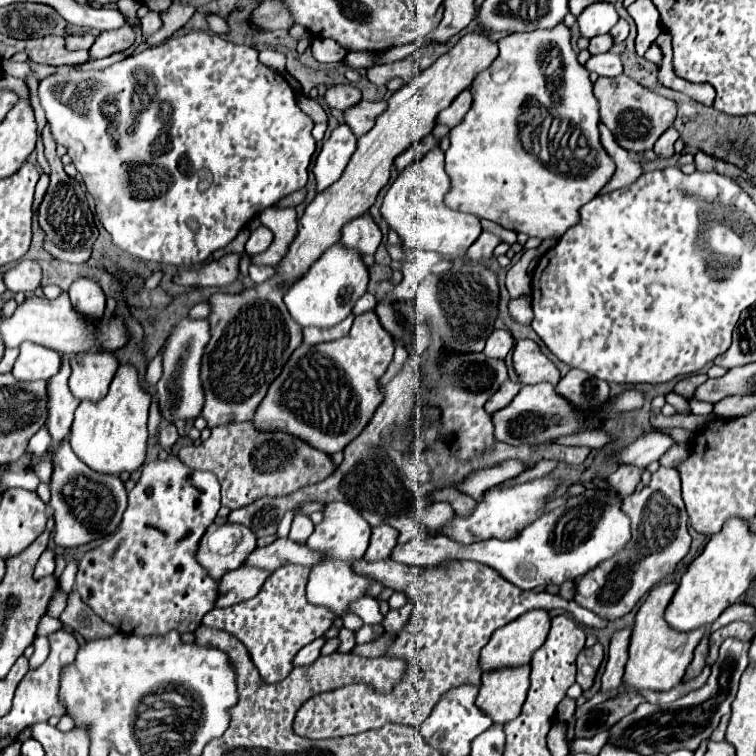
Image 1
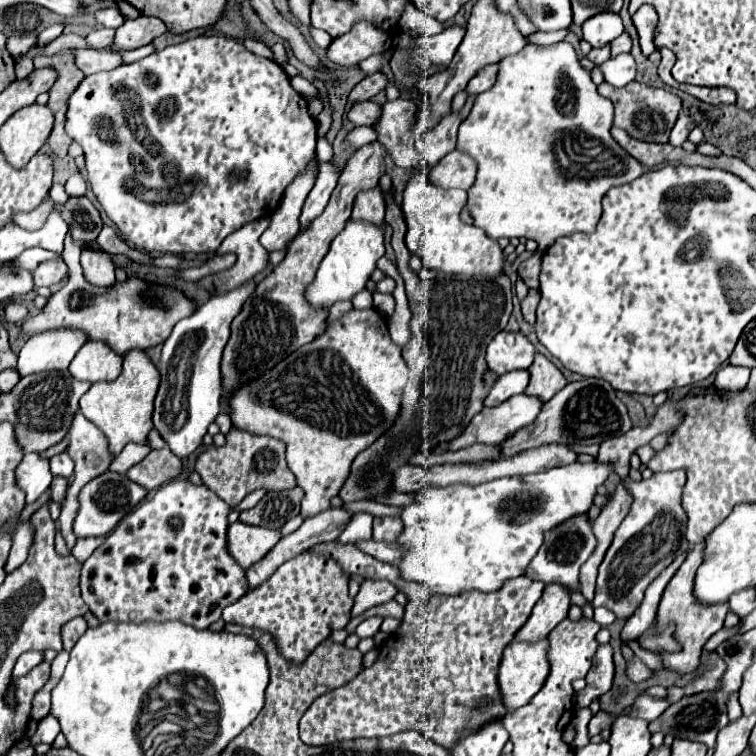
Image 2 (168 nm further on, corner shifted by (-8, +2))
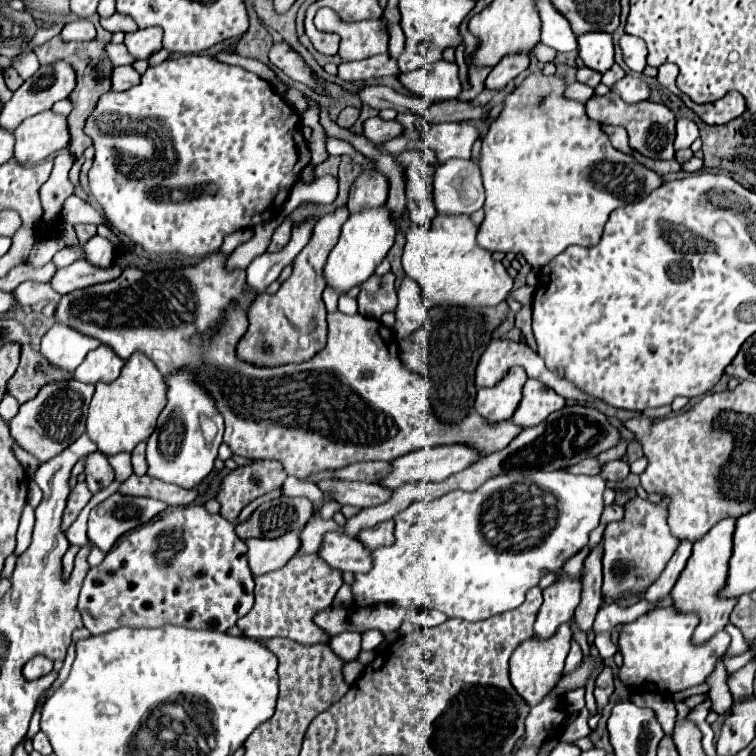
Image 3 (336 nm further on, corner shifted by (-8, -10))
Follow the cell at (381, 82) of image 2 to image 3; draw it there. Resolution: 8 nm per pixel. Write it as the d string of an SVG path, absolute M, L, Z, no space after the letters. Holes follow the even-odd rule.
M347 106L347 108L339 114L337 124L343 126L343 128L351 128L351 126L355 124L355 120L359 118L359 112L361 112L361 110L357 110L357 108L353 108L353 106Z

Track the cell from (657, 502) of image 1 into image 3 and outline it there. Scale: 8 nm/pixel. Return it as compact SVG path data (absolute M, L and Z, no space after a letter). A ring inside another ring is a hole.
M631 496L625 504L625 516L605 528L605 556L603 556L603 598L615 602L641 596L661 576L673 552L679 546L667 526L667 498L659 504Z

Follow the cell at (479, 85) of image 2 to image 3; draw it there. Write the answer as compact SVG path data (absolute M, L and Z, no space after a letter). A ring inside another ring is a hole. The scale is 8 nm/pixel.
M529 52L505 56L497 66L491 68L491 72L489 72L487 80L485 80L485 88L487 90L501 90L501 88L505 88L527 66L529 66Z

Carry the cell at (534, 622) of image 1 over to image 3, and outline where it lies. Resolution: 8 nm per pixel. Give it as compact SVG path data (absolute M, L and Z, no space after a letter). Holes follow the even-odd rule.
M563 574L559 584L553 584L553 588L543 590L543 604L535 620L535 638L539 640L551 638L561 624L573 618L579 600L581 600L581 582L569 580L567 574Z

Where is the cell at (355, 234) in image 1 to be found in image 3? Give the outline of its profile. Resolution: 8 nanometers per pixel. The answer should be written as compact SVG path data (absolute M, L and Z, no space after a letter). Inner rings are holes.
M363 172L355 184L351 186L347 208L349 212L359 212L363 208L379 208L387 202L387 180L379 172L367 174Z

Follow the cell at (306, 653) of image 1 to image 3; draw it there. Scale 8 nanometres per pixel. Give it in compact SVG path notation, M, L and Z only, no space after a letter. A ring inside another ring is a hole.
M343 632L339 636L333 636L329 646L345 662L351 662L357 658L357 654L361 650L361 634L359 632Z

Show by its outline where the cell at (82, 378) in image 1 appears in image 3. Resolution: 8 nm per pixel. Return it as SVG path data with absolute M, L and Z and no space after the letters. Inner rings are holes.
M99 346L95 350L91 350L83 364L73 372L75 380L79 382L87 382L87 384L99 384L99 382L113 382L121 368L123 368L123 360L119 360L119 356L111 354L109 348Z

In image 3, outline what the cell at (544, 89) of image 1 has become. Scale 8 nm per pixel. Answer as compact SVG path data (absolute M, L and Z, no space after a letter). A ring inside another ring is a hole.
M541 70L529 74L519 86L515 86L511 92L505 94L505 100L503 100L503 110L499 112L497 120L491 122L489 126L489 132L487 136L483 138L483 146L481 146L481 152L479 152L479 158L477 158L477 164L481 168L481 176L483 176L483 186L485 186L485 194L487 194L487 200L483 204L483 210L485 210L485 218L479 226L479 232L477 232L477 242L491 250L491 252L515 252L515 254L521 254L531 266L533 270L539 270L543 268L547 262L551 262L557 254L561 254L567 246L571 244L577 244L577 246L595 246L599 244L601 240L601 234L603 234L603 226L609 218L609 214L623 206L623 204L633 204L637 200L641 200L643 196L647 196L651 190L657 188L657 184L661 182L661 176L655 174L653 170L645 168L643 164L639 164L633 156L629 154L623 154L619 150L615 150L607 138L607 134L601 130L601 124L591 120L585 112L585 104L583 102L577 102L577 100L571 100L565 96L565 88L567 88L567 82L563 76L559 74L549 74L545 76Z

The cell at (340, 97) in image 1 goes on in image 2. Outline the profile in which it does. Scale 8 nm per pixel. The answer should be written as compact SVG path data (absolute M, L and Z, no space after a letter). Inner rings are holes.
M367 100L367 102L353 104L353 108L349 110L347 116L355 126L375 126L379 120L379 112L381 112L381 106Z

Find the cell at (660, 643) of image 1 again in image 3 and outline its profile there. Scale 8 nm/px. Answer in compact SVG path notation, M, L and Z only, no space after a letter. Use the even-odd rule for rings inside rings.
M727 518L727 520L721 520L719 524L715 524L715 528L711 528L711 532L707 532L707 536L703 540L697 540L693 544L693 554L687 560L685 570L681 572L677 584L671 590L673 608L677 612L699 616L699 624L691 638L693 644L703 644L703 642L711 640L717 632L725 630L725 626L729 624L729 614L731 614L733 606L737 604L735 598L719 598L717 596L717 592L723 588L725 578L727 578L727 562L731 556L733 530L735 530L735 520Z

